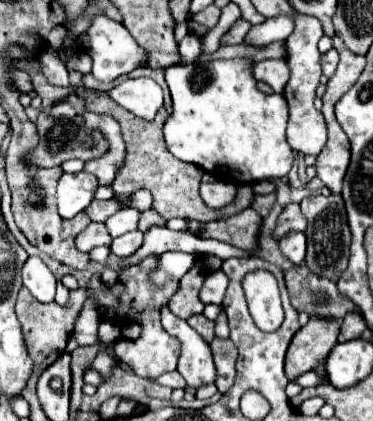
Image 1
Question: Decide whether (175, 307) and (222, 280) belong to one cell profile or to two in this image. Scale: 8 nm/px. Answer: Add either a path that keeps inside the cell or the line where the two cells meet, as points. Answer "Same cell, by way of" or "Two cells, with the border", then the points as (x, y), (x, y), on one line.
Two cells, with the border (205, 305), (200, 300), (199, 293), (202, 284), (204, 283), (204, 280), (207, 278), (207, 275), (209, 274), (209, 271)

